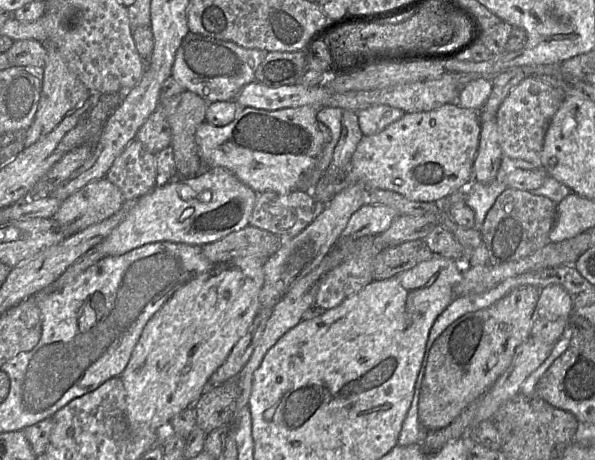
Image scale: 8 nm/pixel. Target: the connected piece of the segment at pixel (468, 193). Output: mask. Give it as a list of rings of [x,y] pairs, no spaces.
[[[502,157],[498,173],[493,182],[484,184],[476,180],[462,190],[464,202],[474,211],[476,227],[484,223],[488,211],[495,203],[497,197],[508,188],[507,177],[515,169],[533,170],[536,166],[523,159]]]

